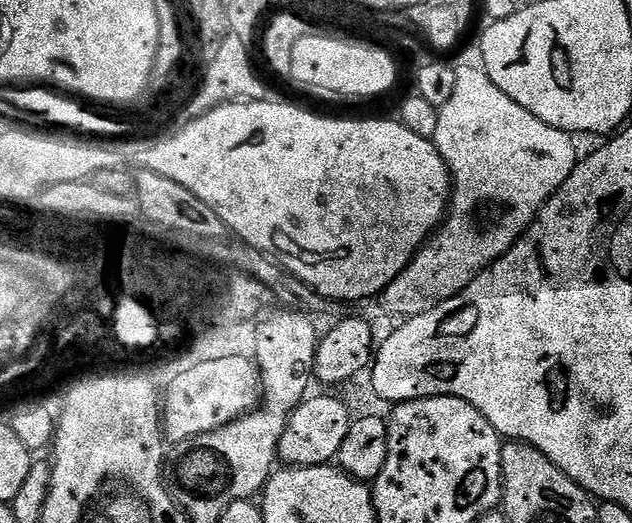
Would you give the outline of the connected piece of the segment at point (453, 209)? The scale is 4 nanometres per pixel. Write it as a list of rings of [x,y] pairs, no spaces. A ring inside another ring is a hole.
[[[462,64],[458,68],[455,79],[455,95],[451,95],[451,100],[448,103],[443,103],[443,107],[439,109],[439,125],[432,137],[432,142],[436,145],[439,155],[445,161],[445,166],[449,168],[452,177],[452,196],[449,198],[448,213],[445,214],[444,221],[441,222],[433,236],[418,249],[415,256],[409,261],[408,267],[386,287],[383,294],[386,307],[391,312],[398,313],[398,318],[401,319],[408,319],[420,313],[431,311],[431,307],[459,295],[459,291],[463,291],[471,284],[487,266],[494,265],[529,230],[529,224],[539,215],[539,211],[547,203],[547,199],[551,199],[553,192],[571,175],[571,171],[579,160],[579,152],[577,153],[576,147],[573,146],[574,138],[570,134],[561,133],[555,127],[543,123],[543,119],[535,119],[535,115],[531,115],[531,111],[519,107],[519,103],[515,103],[515,99],[507,99],[507,95],[503,95],[503,91],[499,91],[499,87],[495,87],[495,83],[491,83],[491,79],[485,73],[484,68],[474,65],[464,66]]]

